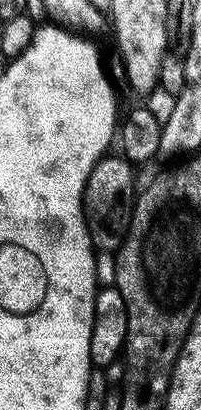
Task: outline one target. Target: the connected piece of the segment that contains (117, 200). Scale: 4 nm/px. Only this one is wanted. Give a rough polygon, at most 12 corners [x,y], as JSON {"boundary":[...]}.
{"boundary":[[104,156],[83,186],[92,247],[118,251],[131,228],[132,163]]}

